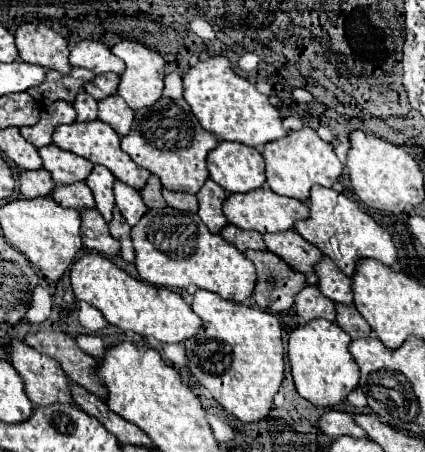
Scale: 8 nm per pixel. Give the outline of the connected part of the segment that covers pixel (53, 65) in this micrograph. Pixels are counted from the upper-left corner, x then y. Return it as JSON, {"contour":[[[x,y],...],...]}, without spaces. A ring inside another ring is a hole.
{"contour":[[[24,24],[16,30],[16,46],[20,58],[28,64],[38,64],[48,70],[68,74],[72,70],[68,62],[68,42],[52,28],[40,24]]]}

